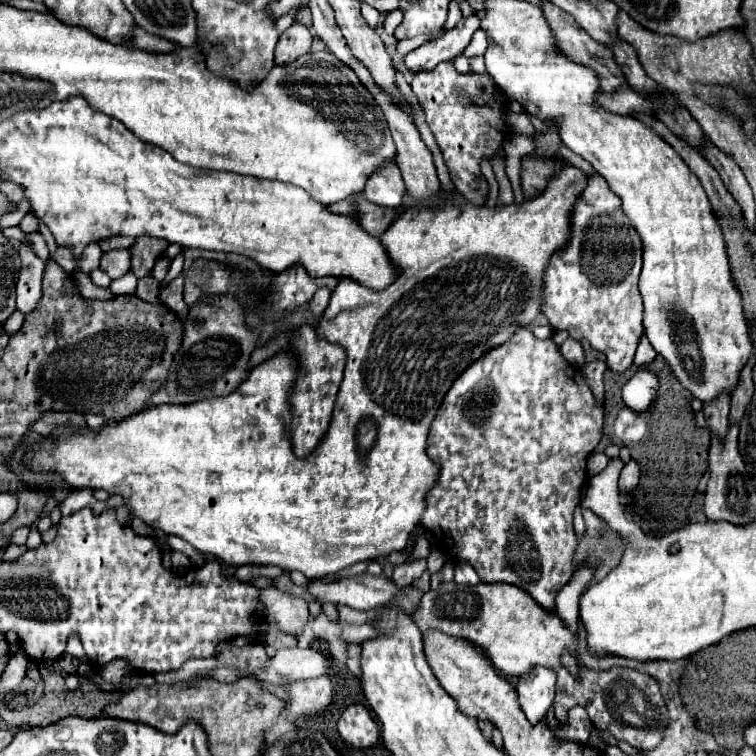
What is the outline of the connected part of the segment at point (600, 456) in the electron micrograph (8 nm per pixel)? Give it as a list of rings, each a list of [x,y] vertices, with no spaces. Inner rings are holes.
[[[593,452],[589,458],[587,458],[587,472],[593,476],[593,474],[599,474],[601,470],[607,468],[607,456],[603,452]]]

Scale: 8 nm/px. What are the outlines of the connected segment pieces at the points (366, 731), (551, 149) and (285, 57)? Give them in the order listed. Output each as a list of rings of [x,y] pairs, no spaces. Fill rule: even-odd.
[[[351,706],[339,718],[339,734],[345,742],[379,742],[377,722],[363,706]]]
[[[549,124],[547,134],[541,134],[541,136],[535,134],[535,140],[537,140],[537,154],[545,156],[545,158],[553,158],[557,146],[561,146],[557,126],[553,126],[553,124]]]
[[[293,24],[289,30],[285,30],[277,42],[275,50],[275,66],[287,66],[295,62],[299,56],[307,54],[311,48],[311,32],[303,24]]]

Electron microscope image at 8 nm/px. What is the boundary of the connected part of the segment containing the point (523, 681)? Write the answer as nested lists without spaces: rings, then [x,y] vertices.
[[[535,666],[533,672],[527,672],[519,678],[517,692],[519,692],[519,704],[529,722],[537,724],[549,710],[555,698],[555,682],[557,674],[553,668]]]

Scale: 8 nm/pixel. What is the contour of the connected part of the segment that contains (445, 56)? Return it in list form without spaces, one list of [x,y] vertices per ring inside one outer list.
[[[475,14],[469,18],[461,18],[453,30],[449,30],[449,32],[441,34],[439,38],[423,44],[421,48],[409,52],[405,56],[407,68],[411,68],[415,72],[431,70],[439,62],[457,58],[459,54],[463,54],[463,50],[471,42],[471,36],[477,28],[479,28],[479,18]]]

